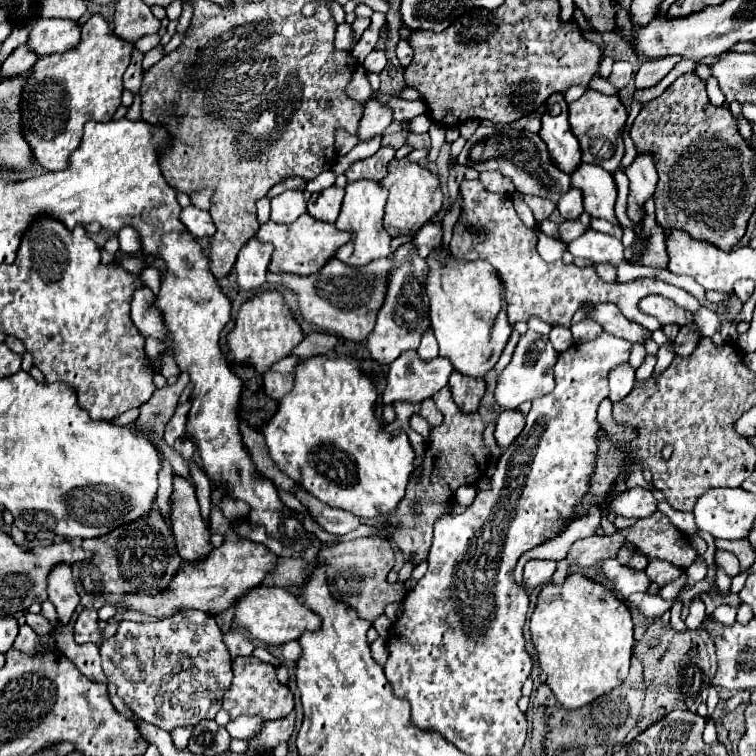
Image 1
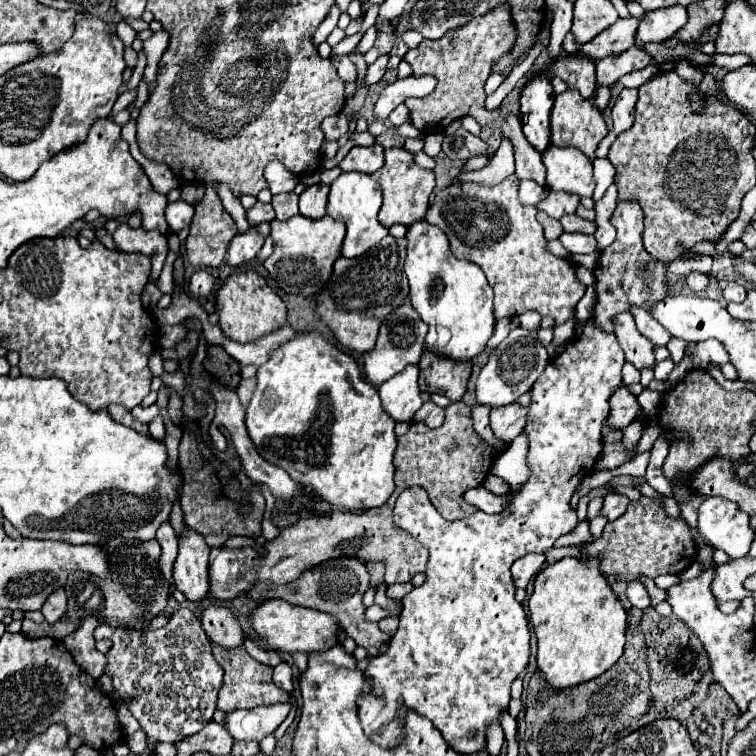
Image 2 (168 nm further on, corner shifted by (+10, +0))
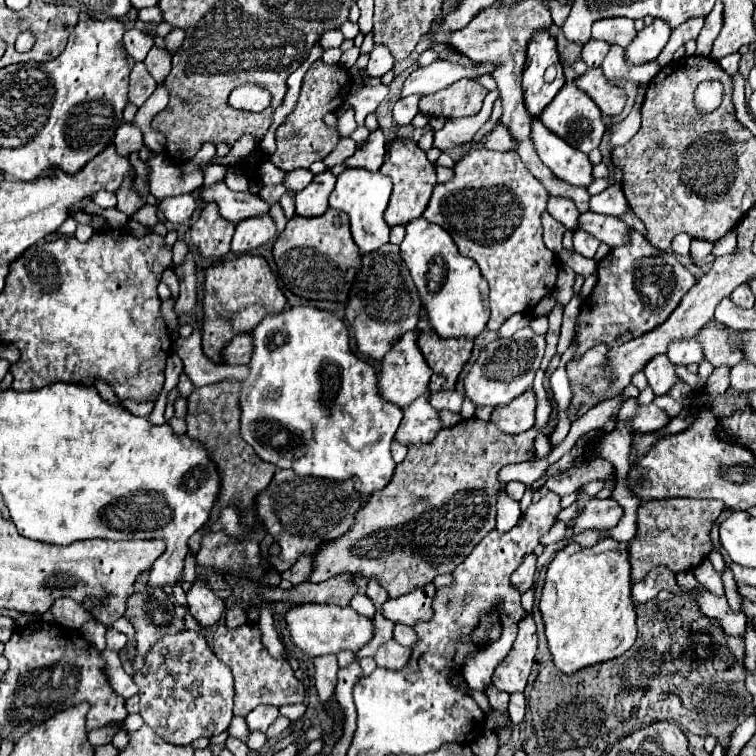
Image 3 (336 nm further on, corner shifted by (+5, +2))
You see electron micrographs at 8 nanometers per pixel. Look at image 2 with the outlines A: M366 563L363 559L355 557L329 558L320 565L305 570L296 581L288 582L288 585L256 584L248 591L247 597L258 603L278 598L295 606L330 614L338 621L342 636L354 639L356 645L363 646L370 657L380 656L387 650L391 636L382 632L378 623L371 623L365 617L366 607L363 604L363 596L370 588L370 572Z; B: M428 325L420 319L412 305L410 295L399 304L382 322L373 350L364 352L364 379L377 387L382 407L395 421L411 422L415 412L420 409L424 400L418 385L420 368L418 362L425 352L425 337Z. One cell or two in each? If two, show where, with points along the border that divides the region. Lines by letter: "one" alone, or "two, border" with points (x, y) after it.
A: one
B: two, border (416, 363), (407, 364), (386, 381), (376, 386)

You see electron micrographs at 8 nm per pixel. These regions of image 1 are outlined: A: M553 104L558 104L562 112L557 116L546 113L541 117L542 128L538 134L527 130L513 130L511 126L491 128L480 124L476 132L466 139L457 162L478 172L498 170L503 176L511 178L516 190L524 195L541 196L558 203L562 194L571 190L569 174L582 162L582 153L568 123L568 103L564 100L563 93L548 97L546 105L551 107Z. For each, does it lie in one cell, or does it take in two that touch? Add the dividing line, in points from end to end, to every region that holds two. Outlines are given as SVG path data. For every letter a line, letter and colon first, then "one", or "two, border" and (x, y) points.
A: two, border (539, 134), (551, 161), (568, 174)

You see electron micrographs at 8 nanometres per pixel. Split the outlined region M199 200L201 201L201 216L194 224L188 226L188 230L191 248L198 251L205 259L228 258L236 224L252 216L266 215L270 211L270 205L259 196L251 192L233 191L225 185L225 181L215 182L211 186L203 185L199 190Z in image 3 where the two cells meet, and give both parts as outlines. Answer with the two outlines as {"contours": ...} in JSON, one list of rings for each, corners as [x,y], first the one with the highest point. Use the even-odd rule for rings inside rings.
{"contours":[[[[225,181],[215,182],[211,186],[203,185],[199,190],[201,210],[215,202],[222,218],[233,224],[241,223],[252,216],[266,215],[270,205],[251,192],[233,191],[225,185]]],[[[208,204],[194,224],[188,226],[190,244],[202,258],[228,258],[236,224],[224,220],[217,204]]]]}

